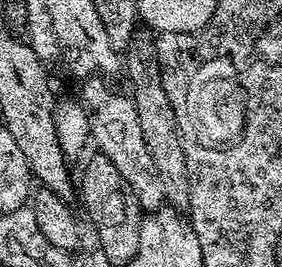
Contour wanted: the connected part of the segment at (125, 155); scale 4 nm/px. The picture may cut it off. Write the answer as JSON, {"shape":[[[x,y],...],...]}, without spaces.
{"shape":[[[113,93],[107,103],[91,111],[91,141],[96,142],[95,149],[106,156],[106,160],[114,163],[114,168],[122,172],[122,180],[130,184],[134,196],[138,196],[141,211],[159,210],[165,205],[162,179],[154,168],[154,160],[150,160],[150,148],[146,148],[146,140],[142,140],[142,127],[138,125],[138,108],[134,108],[131,97],[127,93]]]}

